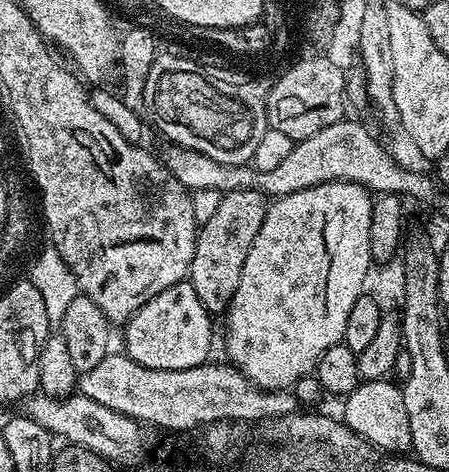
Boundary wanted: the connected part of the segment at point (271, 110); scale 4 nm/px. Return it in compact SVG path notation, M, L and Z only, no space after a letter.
M325 56L302 58L295 66L290 66L269 87L266 95L266 124L271 131L292 138L295 143L313 136L330 124L344 118L348 99L346 83L348 74L345 69L336 67Z

